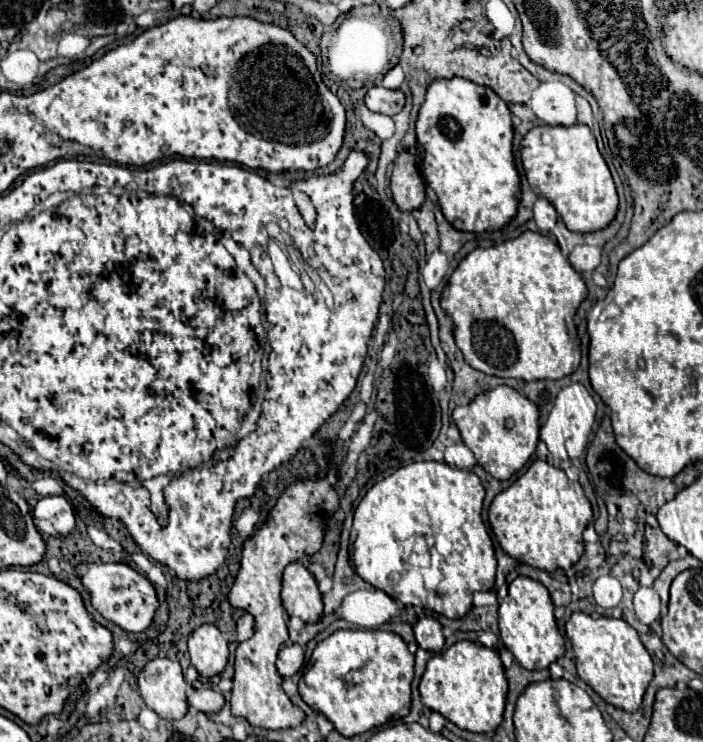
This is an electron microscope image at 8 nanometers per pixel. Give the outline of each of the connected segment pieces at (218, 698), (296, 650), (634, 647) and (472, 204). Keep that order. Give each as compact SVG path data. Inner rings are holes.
M195 690L193 694L189 694L189 704L199 710L199 712L205 712L205 714L217 714L223 704L225 704L225 698L221 692L215 692L215 690Z
M299 644L283 646L277 656L277 670L283 678L291 678L293 674L297 674L301 670L303 662L305 662L305 654Z
M573 612L565 624L567 638L575 650L575 664L579 678L589 684L607 704L625 712L635 712L641 706L643 694L653 680L653 660L639 640L639 634L625 620L607 616L591 616Z
M463 78L435 80L427 88L417 118L417 140L423 148L423 176L435 190L447 222L461 232L487 232L507 226L519 208L519 172L513 158L513 122L507 104L491 90Z

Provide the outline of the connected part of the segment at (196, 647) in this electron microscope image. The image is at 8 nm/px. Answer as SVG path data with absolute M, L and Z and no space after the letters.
M213 624L199 626L189 638L189 656L201 676L219 676L229 660L227 634L219 632Z

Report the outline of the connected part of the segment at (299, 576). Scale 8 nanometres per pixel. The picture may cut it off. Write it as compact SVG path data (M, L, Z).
M291 562L283 572L281 600L287 614L301 618L305 624L315 624L323 614L323 600L317 582L299 562Z

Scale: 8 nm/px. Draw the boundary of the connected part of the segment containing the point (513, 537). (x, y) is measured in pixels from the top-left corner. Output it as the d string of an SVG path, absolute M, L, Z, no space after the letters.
M535 460L523 476L503 490L489 508L489 524L501 548L517 562L553 572L567 570L579 562L585 552L583 530L593 518L591 502L579 482L571 482L567 474L553 468L545 460Z

